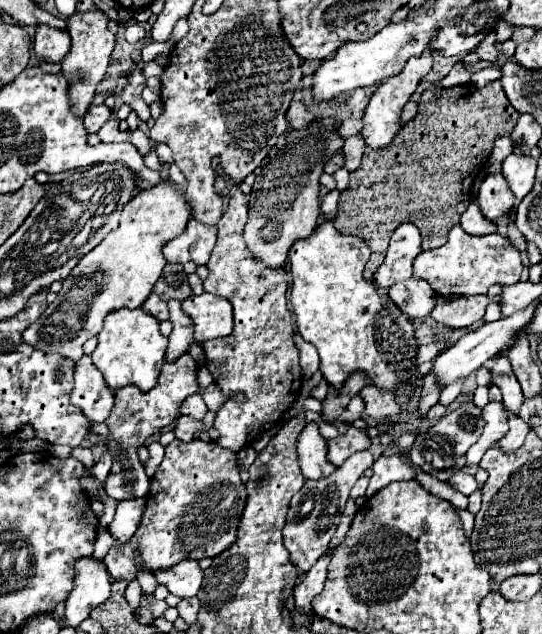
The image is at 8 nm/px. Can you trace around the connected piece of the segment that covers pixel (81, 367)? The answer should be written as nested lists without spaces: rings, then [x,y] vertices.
[[[83,355],[75,365],[75,387],[69,399],[85,411],[89,421],[103,423],[109,417],[113,407],[113,389],[105,385],[101,371],[93,365],[89,355]]]

